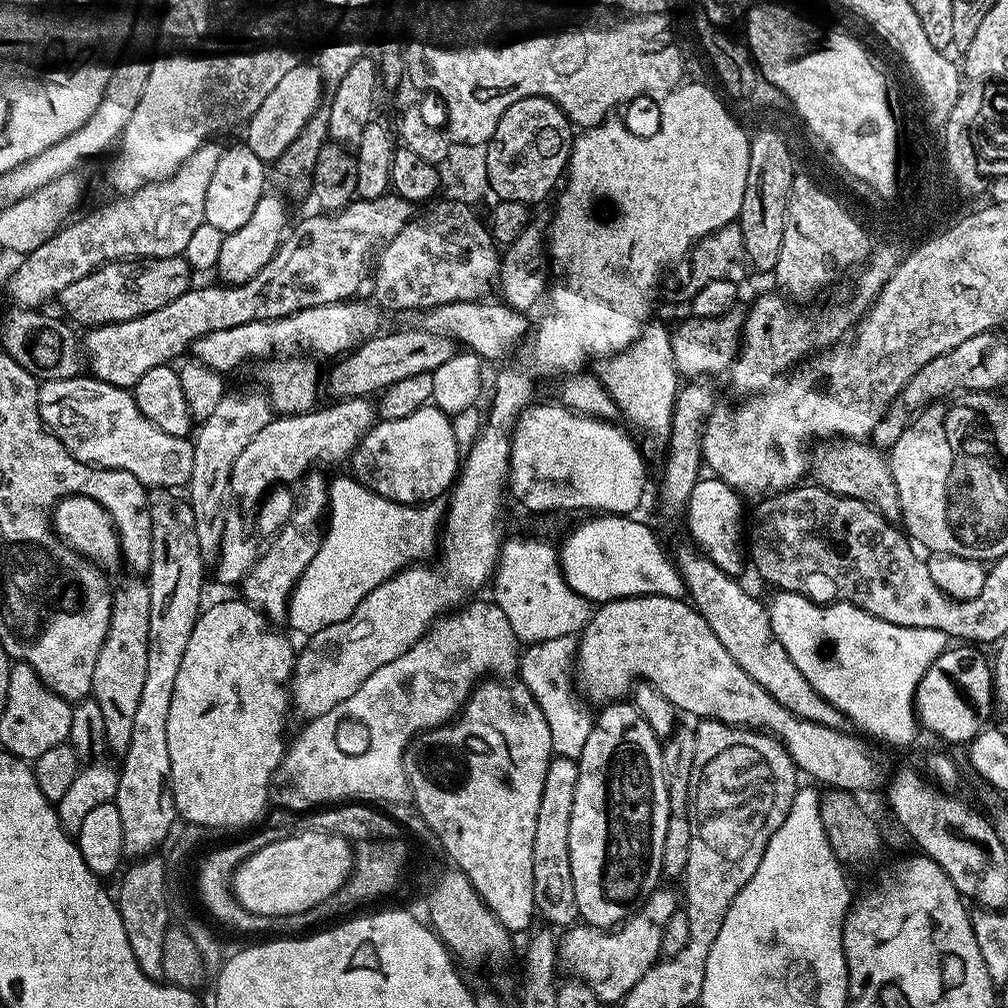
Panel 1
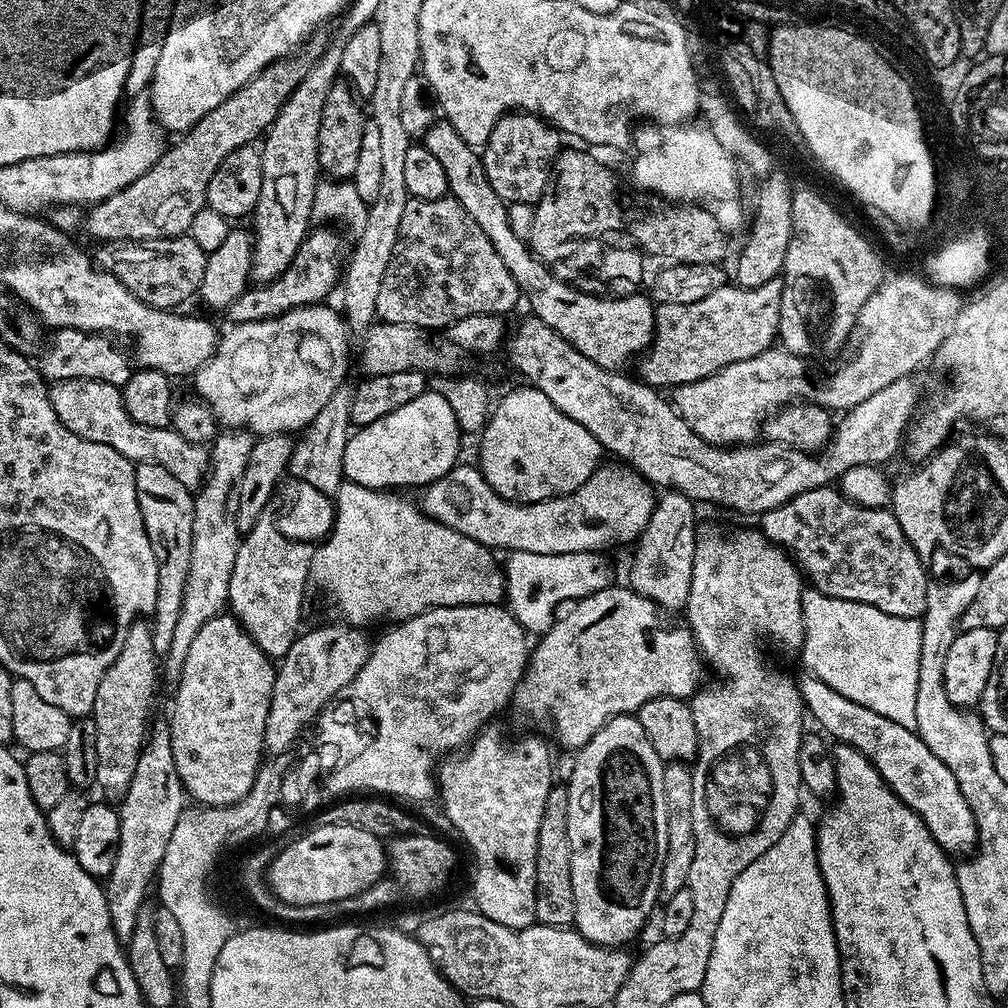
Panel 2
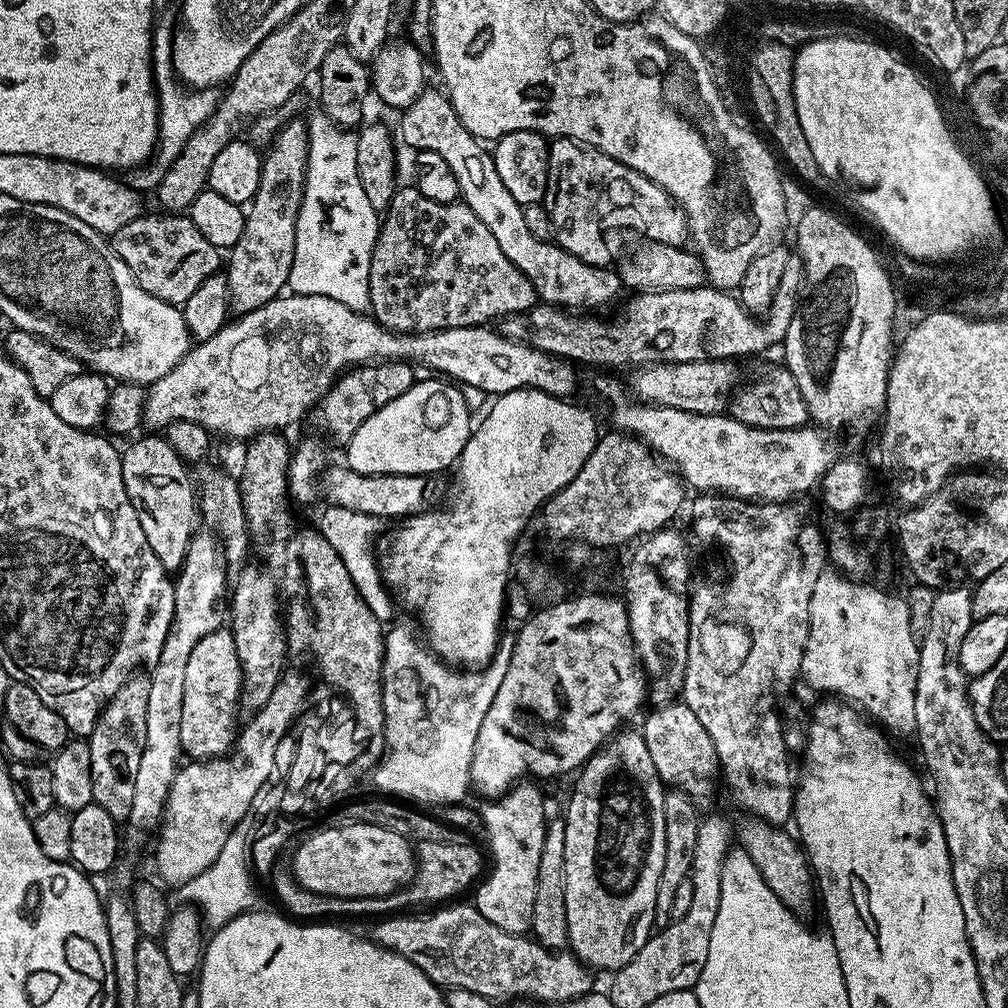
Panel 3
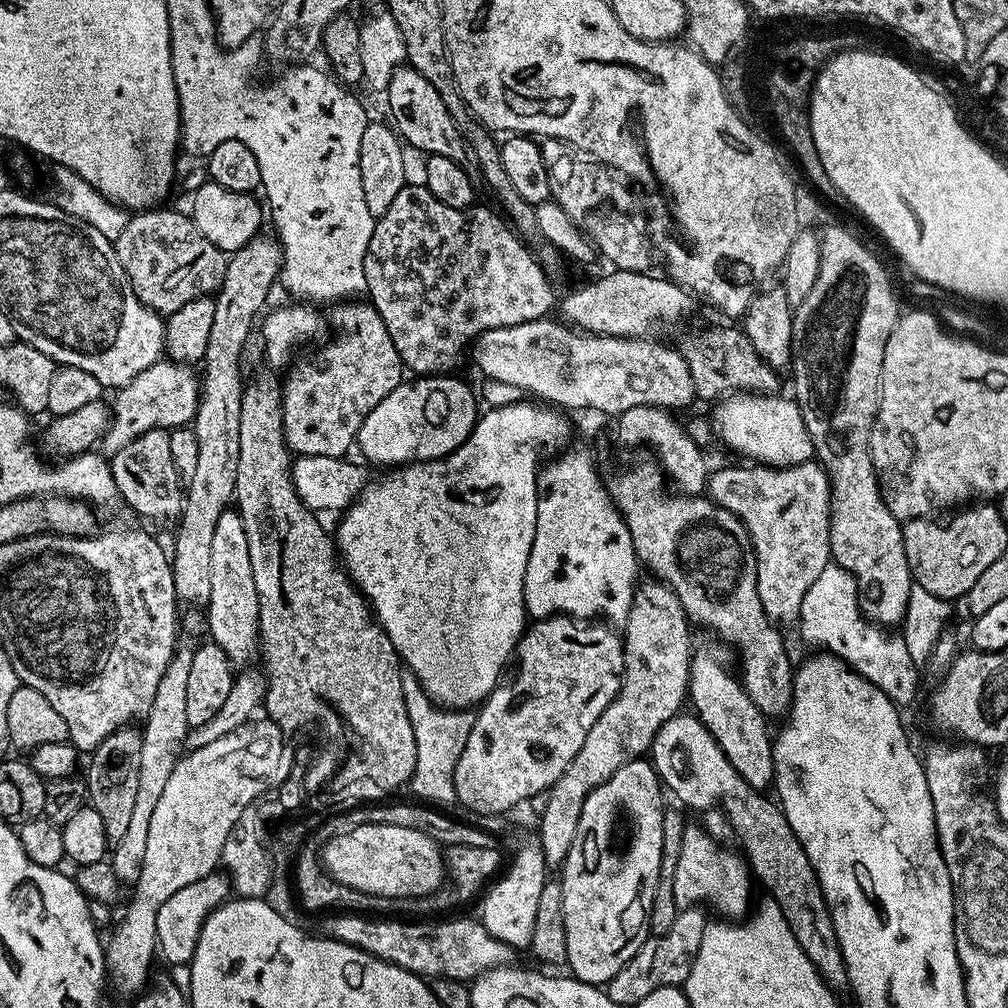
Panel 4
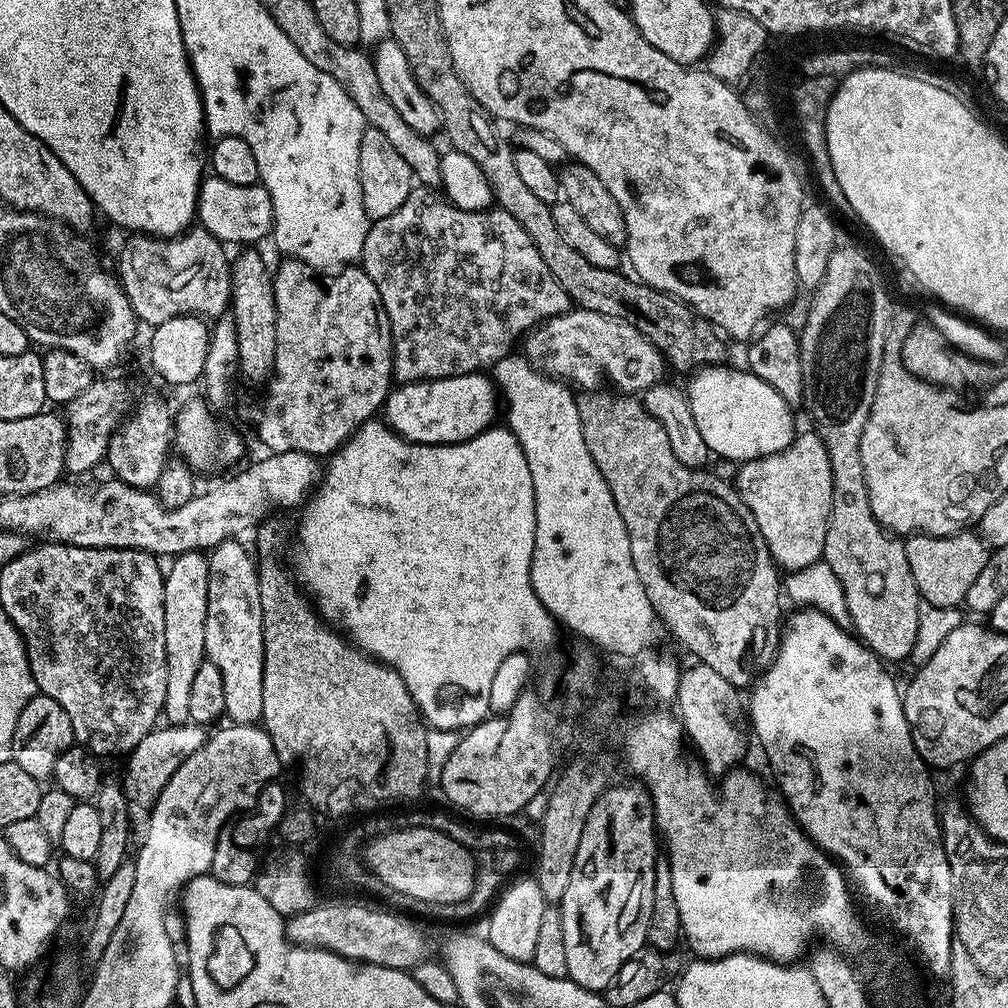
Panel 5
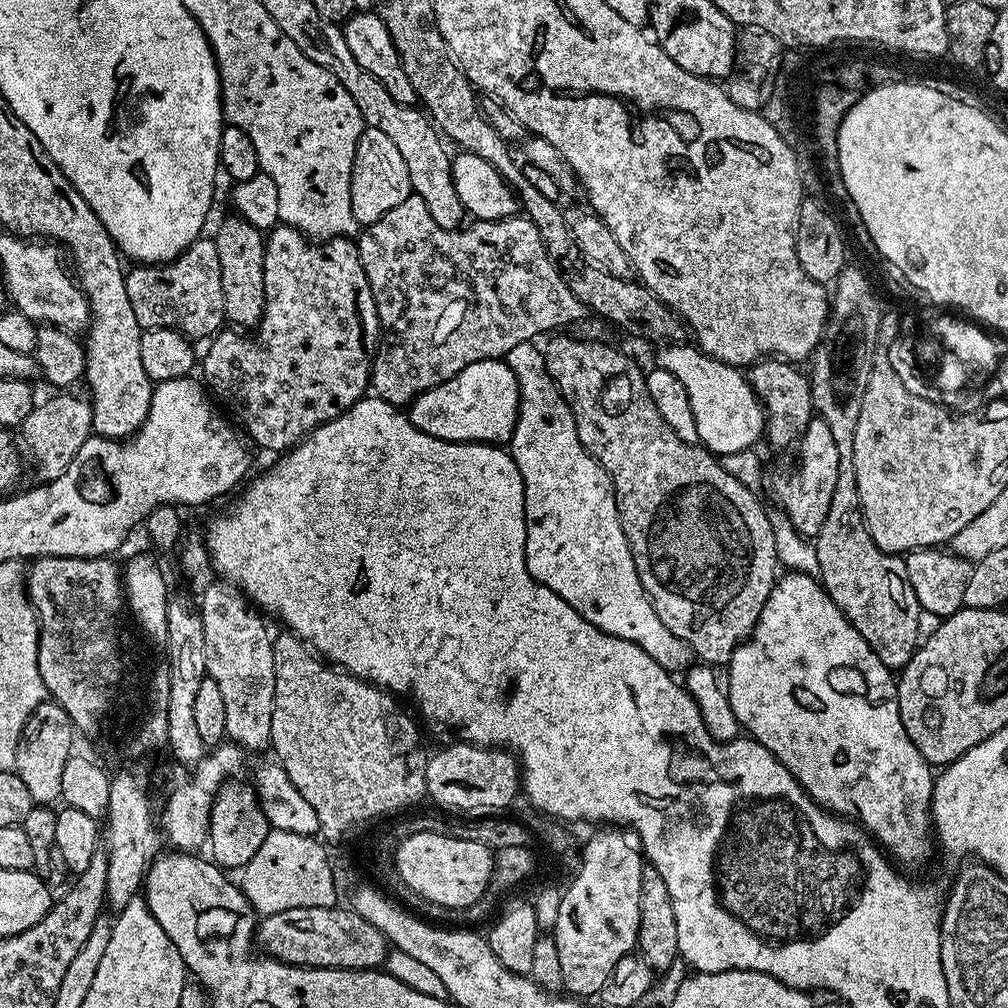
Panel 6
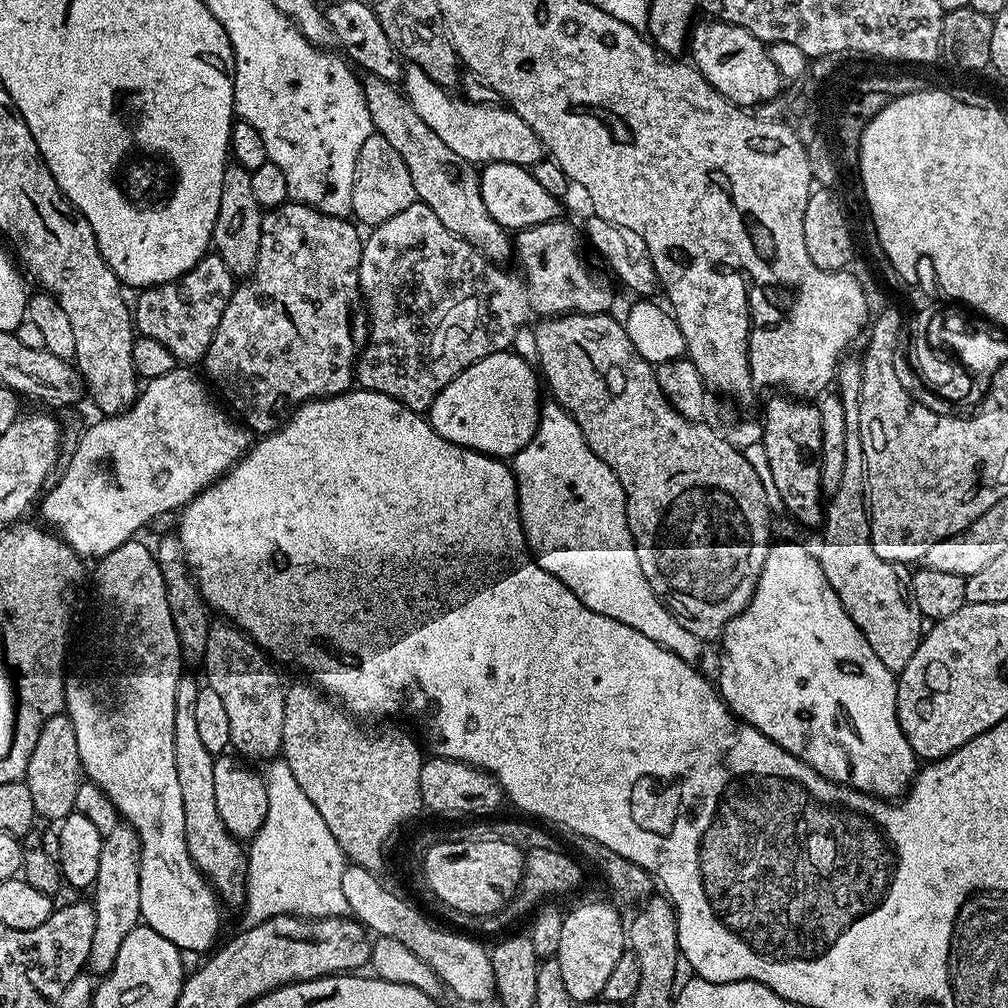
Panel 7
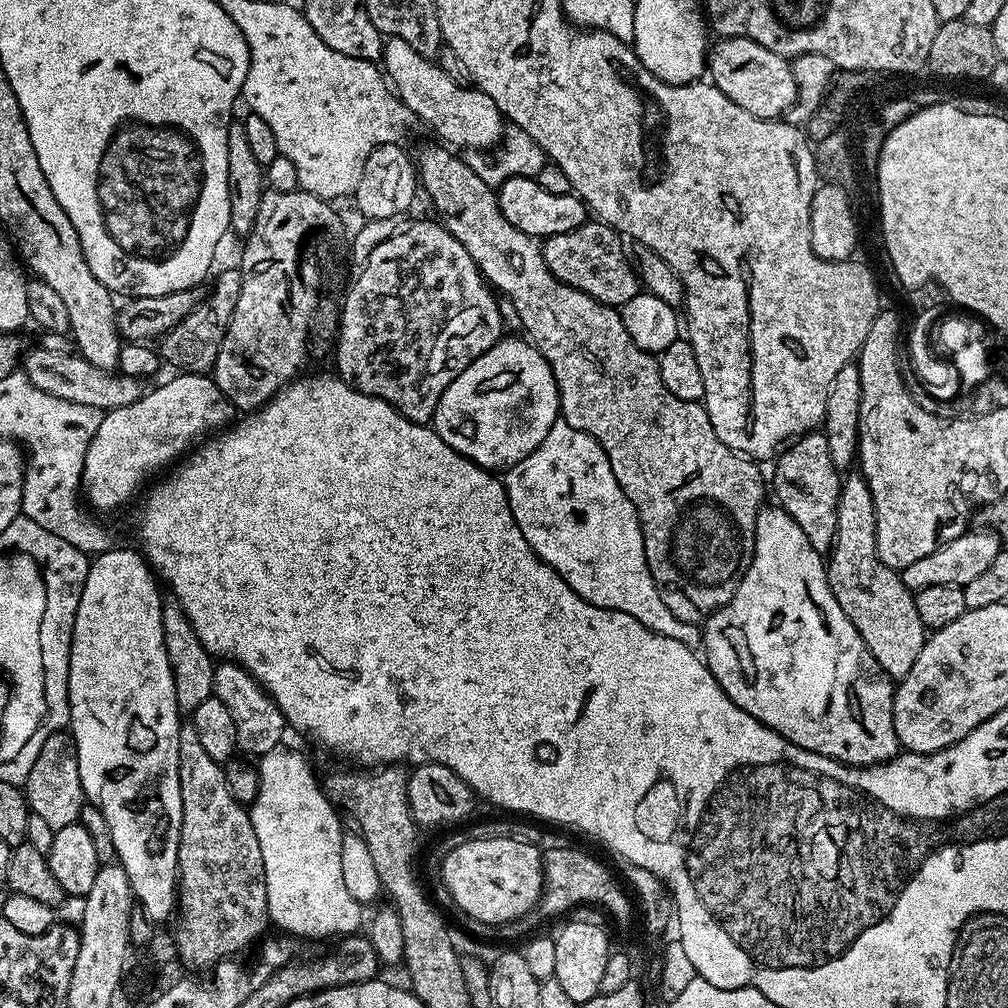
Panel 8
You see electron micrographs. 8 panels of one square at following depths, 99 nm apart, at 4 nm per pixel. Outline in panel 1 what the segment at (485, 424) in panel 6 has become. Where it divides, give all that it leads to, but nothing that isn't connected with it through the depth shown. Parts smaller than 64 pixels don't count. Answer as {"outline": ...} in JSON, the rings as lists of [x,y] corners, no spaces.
{"outline":[[[433,404],[420,407],[406,418],[377,421],[350,457],[351,475],[399,504],[417,505],[441,499],[455,483],[460,469],[452,424],[451,417]]]}

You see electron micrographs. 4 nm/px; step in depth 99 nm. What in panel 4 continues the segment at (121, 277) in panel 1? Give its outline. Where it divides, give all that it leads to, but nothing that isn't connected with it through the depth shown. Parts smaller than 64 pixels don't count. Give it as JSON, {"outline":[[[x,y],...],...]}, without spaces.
{"outline":[[[164,206],[140,210],[126,222],[122,234],[115,240],[118,262],[147,308],[161,314],[182,310],[186,302],[194,302],[199,296],[212,296],[220,291],[226,278],[228,256],[214,242],[209,242],[194,226],[191,215],[167,212]]]}

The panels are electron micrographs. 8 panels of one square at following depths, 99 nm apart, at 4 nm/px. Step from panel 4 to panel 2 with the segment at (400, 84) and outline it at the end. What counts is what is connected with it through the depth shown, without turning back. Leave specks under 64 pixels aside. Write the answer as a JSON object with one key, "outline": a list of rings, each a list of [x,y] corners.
{"outline":[[[440,118],[437,124],[429,123],[424,129],[422,144],[441,162],[452,199],[464,207],[466,214],[470,214],[478,226],[482,226],[486,238],[490,238],[494,250],[498,250],[498,258],[502,258],[502,262],[506,262],[506,270],[514,274],[523,303],[532,307],[529,308],[531,315],[546,322],[550,330],[566,338],[570,346],[603,368],[623,369],[623,364],[630,363],[632,359],[635,361],[652,347],[652,336],[656,332],[656,304],[651,295],[616,294],[611,296],[611,300],[608,296],[595,296],[592,292],[583,292],[583,287],[568,284],[532,252],[527,240],[514,234],[508,217],[508,205],[498,198],[494,186],[490,186],[481,153],[469,146],[447,119]]]}

